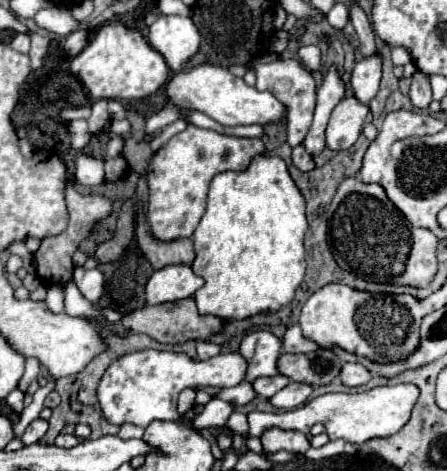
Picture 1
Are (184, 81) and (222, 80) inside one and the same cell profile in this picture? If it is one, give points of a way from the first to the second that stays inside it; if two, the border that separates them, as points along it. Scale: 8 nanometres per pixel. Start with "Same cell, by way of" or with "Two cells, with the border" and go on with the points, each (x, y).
Same cell, by way of (203, 75)

